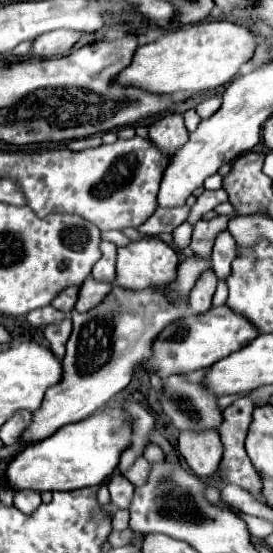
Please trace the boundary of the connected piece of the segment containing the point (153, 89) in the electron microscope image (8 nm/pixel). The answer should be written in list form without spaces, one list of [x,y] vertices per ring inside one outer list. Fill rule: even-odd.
[[[203,21],[167,31],[161,39],[137,47],[133,61],[113,77],[117,85],[134,86],[147,93],[209,91],[231,81],[239,67],[247,63],[255,49],[255,37],[243,25],[231,21]]]

